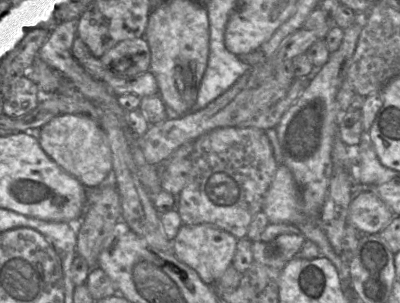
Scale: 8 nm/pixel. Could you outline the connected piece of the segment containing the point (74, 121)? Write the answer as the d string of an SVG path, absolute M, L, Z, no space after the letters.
M60 113L39 128L36 138L44 152L85 187L99 186L112 171L112 156L106 133L87 114Z

